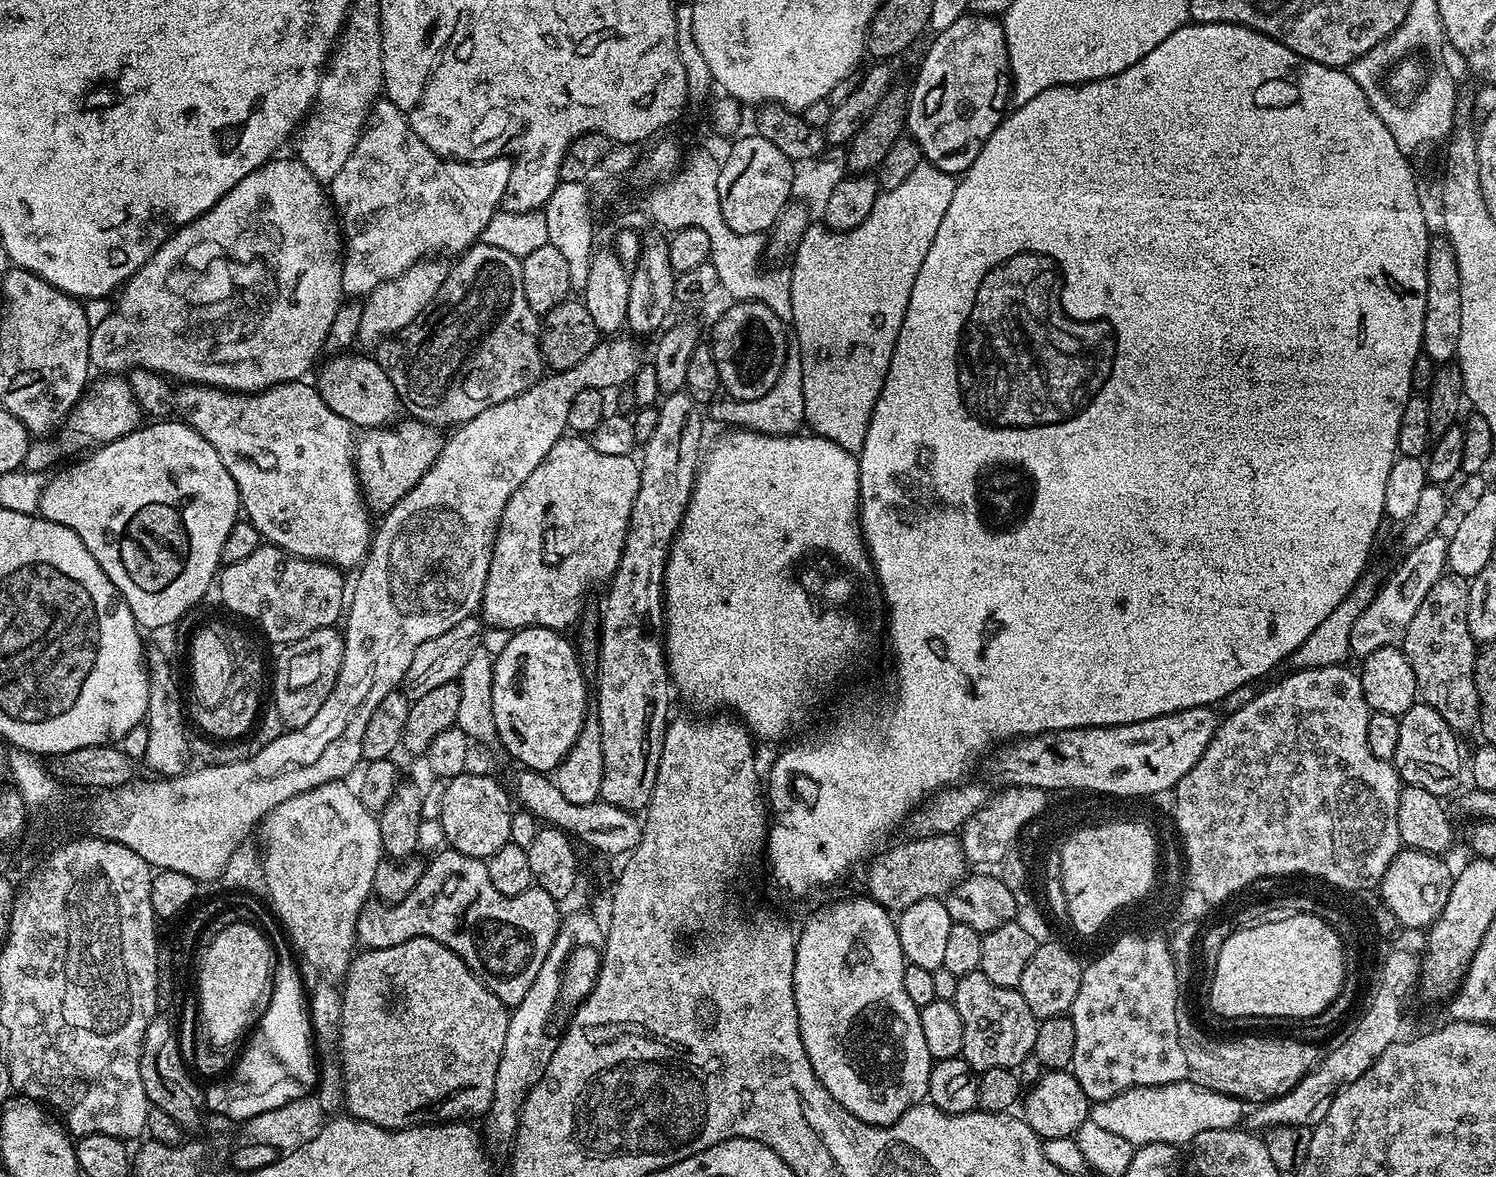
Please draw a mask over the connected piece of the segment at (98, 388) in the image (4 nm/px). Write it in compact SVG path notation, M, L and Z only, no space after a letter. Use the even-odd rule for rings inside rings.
M106 374L85 389L64 420L64 442L68 446L91 446L116 441L141 427L144 413L125 377Z

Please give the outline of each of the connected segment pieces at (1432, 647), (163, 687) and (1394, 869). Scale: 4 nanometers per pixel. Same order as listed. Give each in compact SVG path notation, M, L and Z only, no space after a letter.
M1440 576L1430 586L1422 606L1418 606L1418 614L1410 618L1410 626L1404 629L1402 637L1402 650L1414 670L1419 699L1438 710L1457 734L1471 728L1473 731L1480 719L1475 677L1478 645L1466 620L1466 606L1470 606L1468 586L1469 581L1461 576Z
M149 647L146 652L146 667L148 669L148 714L146 717L146 729L148 737L145 738L144 758L147 766L162 778L179 776L182 772L180 762L186 762L190 758L190 744L188 742L188 732L184 729L184 712L180 709L180 688L176 685L176 680L172 677L172 664L168 661L168 656L158 649Z
M1404 848L1394 862L1386 870L1385 892L1397 925L1405 924L1408 928L1427 929L1442 914L1446 900L1450 898L1453 869L1448 869L1448 864L1439 855L1430 852L1420 852L1417 848Z

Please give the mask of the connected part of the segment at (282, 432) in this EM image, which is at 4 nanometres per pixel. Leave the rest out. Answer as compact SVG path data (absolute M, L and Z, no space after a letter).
M292 380L289 384L275 384L264 392L225 392L223 388L210 388L199 384L185 383L177 387L174 392L174 408L180 411L183 423L189 424L194 431L202 434L214 450L218 450L218 458L222 458L222 466L230 470L234 482L240 491L240 503L243 515L253 526L260 531L261 537L269 545L281 548L289 556L301 556L304 560L320 560L324 564L332 564L341 570L355 569L364 563L364 557L368 555L369 547L374 535L374 524L364 516L366 501L360 487L360 477L356 474L354 463L354 433L353 425L342 419L326 402L320 397L319 392L311 383L304 380Z

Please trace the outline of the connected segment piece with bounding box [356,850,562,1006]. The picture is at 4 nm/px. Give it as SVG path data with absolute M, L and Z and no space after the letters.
M443 850L432 861L427 861L422 878L406 898L397 904L383 902L369 902L360 911L356 923L357 941L365 949L389 948L398 946L410 938L430 938L434 942L442 942L462 962L466 962L468 969L479 978L487 988L494 993L506 1006L517 1006L530 992L534 978L538 977L538 970L550 952L551 944L559 933L562 921L561 905L546 890L538 887L526 889L522 894L507 896L498 894L494 890L494 882L490 882L488 865L483 860L476 860L461 852Z

